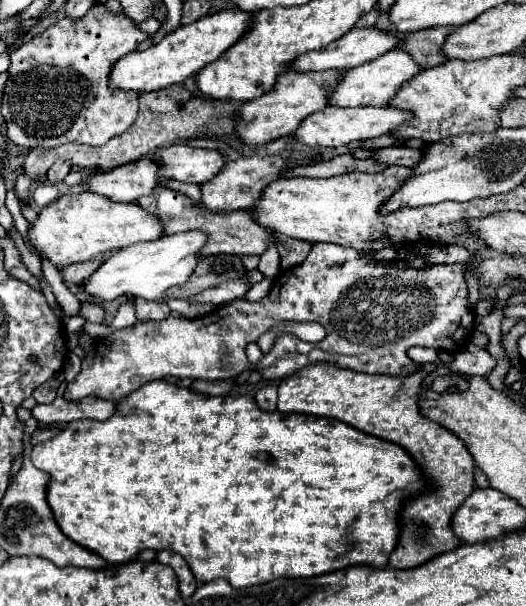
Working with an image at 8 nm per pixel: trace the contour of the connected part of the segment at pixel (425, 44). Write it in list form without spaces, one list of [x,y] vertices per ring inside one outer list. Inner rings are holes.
[[[429,28],[429,30],[419,30],[419,32],[411,32],[407,36],[399,36],[403,38],[403,46],[417,64],[421,64],[423,68],[433,68],[439,66],[443,62],[447,62],[447,56],[443,56],[439,52],[439,48],[443,46],[443,40],[447,40],[447,32],[455,32],[453,28]]]

